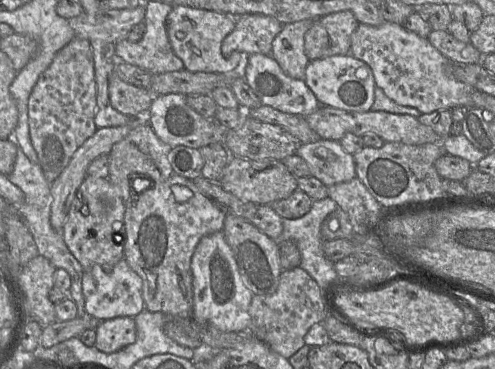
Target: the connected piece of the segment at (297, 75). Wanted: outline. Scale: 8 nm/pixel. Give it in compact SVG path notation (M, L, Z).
M306 19L283 24L272 42L271 56L285 74L294 79L304 79L309 59L304 50L304 36L314 20Z

